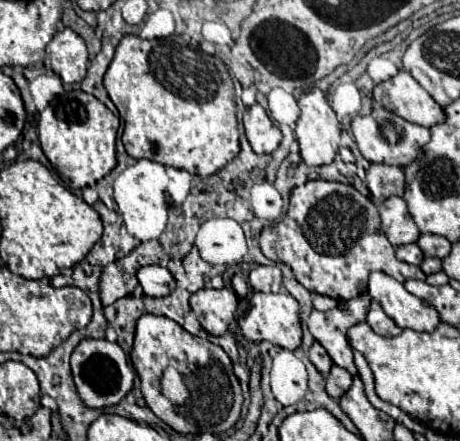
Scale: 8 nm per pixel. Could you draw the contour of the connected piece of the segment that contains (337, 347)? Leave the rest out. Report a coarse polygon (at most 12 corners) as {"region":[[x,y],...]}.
{"region":[[371,297],[313,311],[311,335],[335,365],[359,375],[345,331],[365,319]]}

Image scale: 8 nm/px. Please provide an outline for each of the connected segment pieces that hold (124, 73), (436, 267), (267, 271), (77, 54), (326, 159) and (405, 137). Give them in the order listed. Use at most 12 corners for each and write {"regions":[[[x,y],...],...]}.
{"regions":[[[125,35],[105,73],[121,141],[209,177],[239,153],[225,63]],[[425,257],[419,267],[425,275],[441,271],[441,259]],[[257,265],[249,285],[261,293],[279,293],[283,275],[279,267]],[[73,29],[55,33],[45,66],[65,83],[87,73],[87,49]],[[317,87],[301,93],[295,127],[303,161],[327,165],[341,123]],[[375,105],[351,121],[361,155],[407,167],[429,143],[427,127]]]}

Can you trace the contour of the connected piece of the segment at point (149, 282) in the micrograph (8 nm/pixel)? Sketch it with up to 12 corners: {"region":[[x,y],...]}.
{"region":[[141,267],[137,279],[147,297],[165,297],[175,279],[165,267]]}

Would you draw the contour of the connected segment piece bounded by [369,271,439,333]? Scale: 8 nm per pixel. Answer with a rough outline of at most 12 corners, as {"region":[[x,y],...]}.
{"region":[[369,275],[369,295],[401,329],[431,333],[435,307],[399,281]]}

